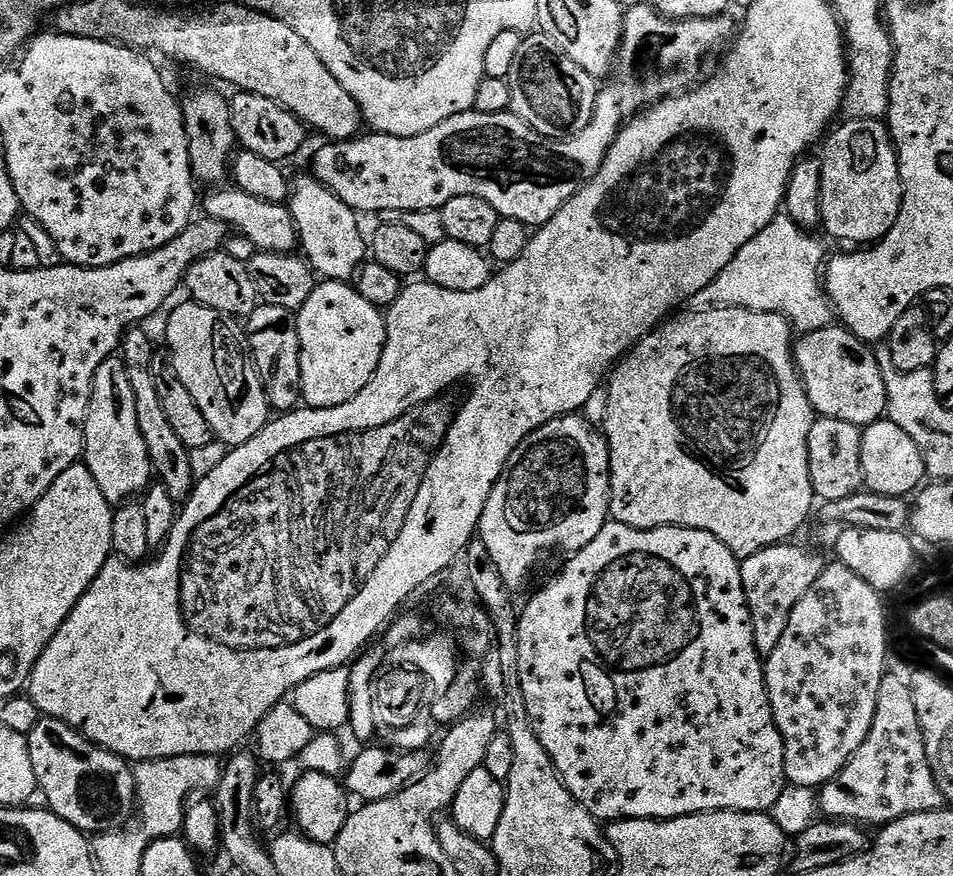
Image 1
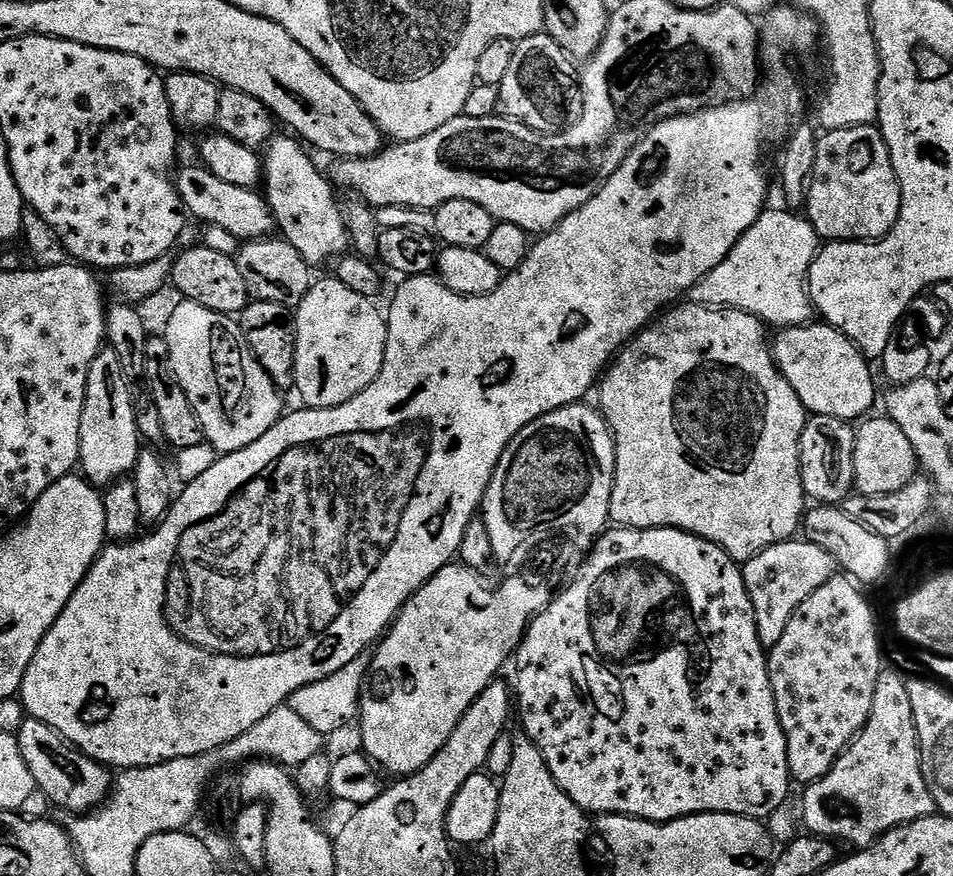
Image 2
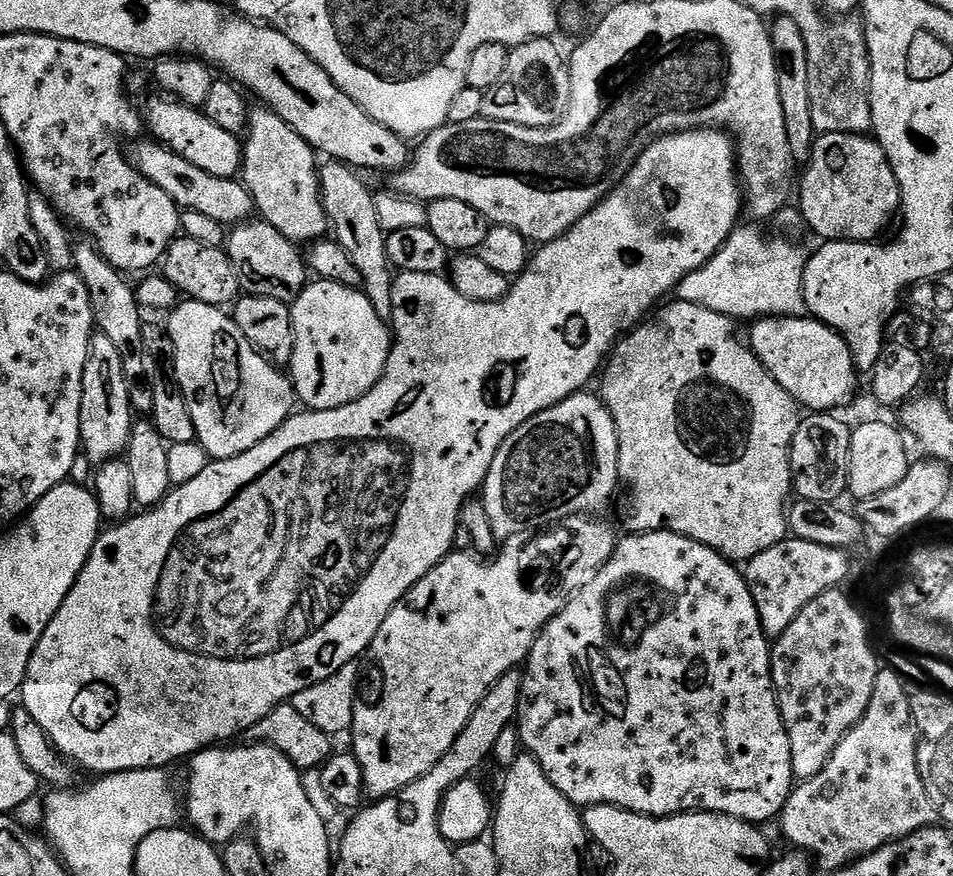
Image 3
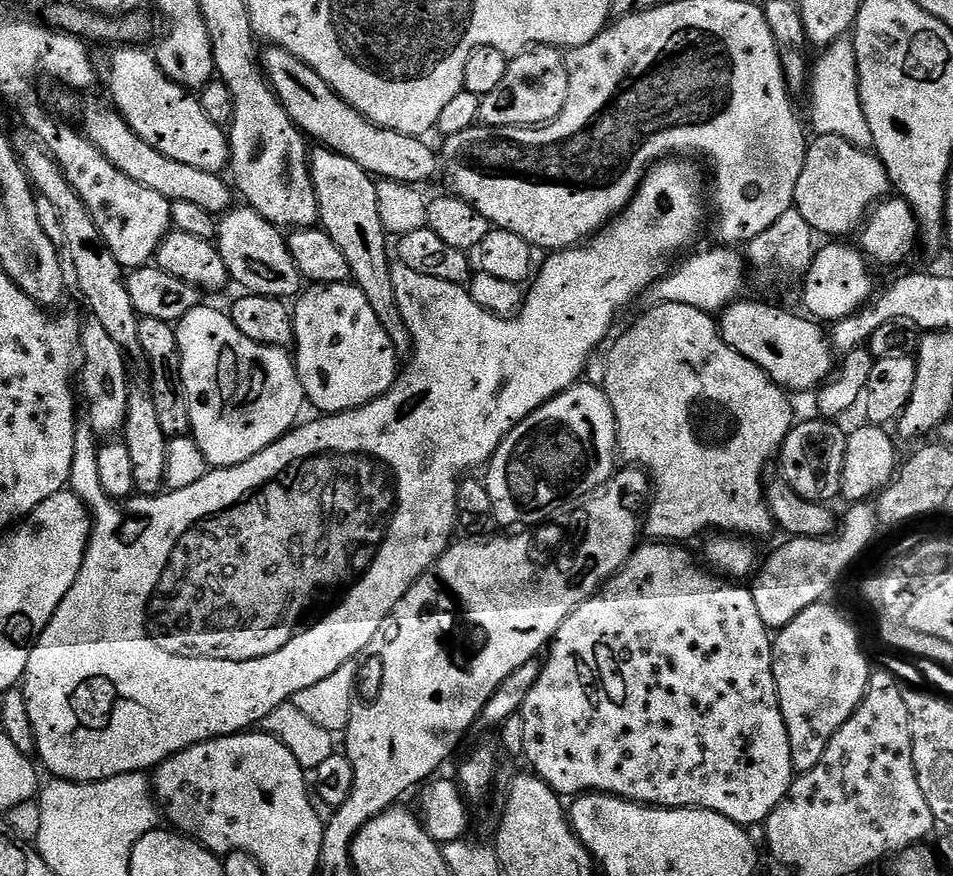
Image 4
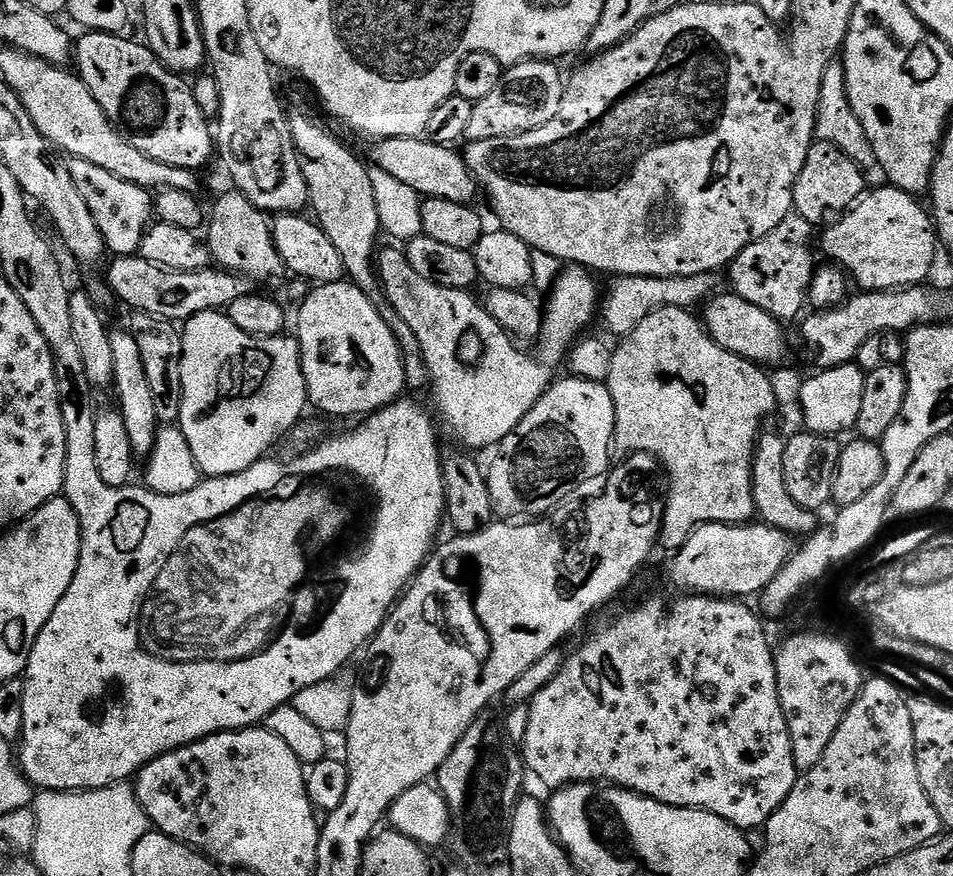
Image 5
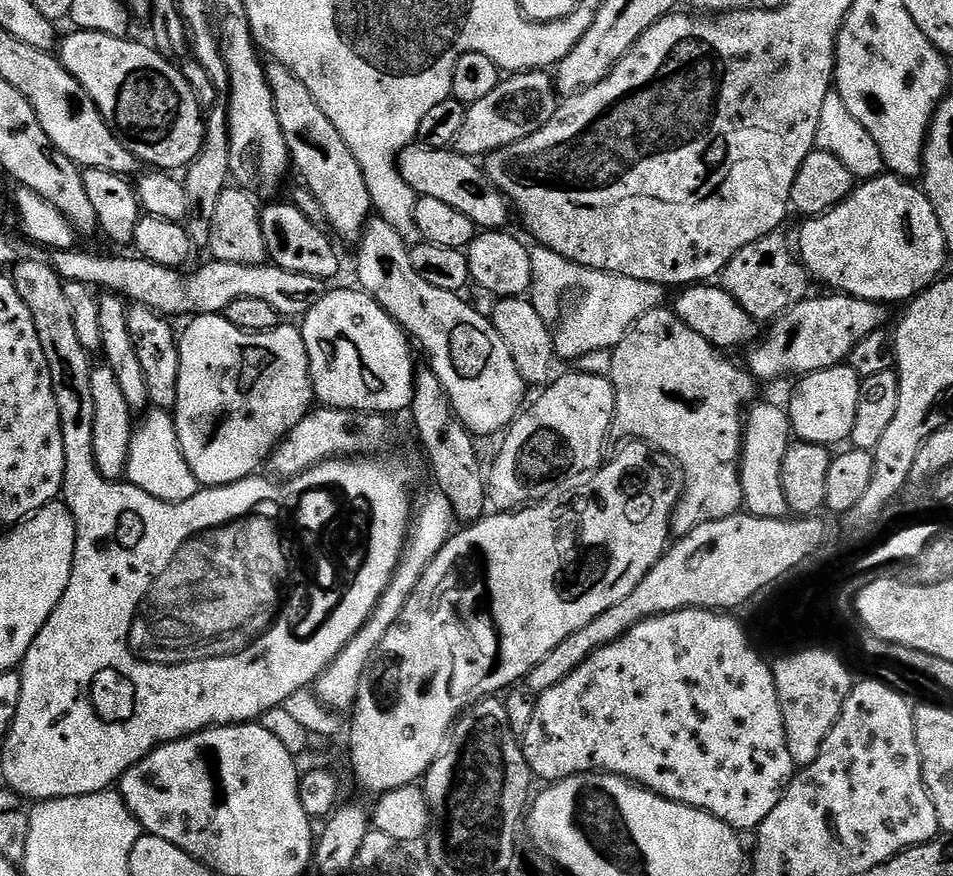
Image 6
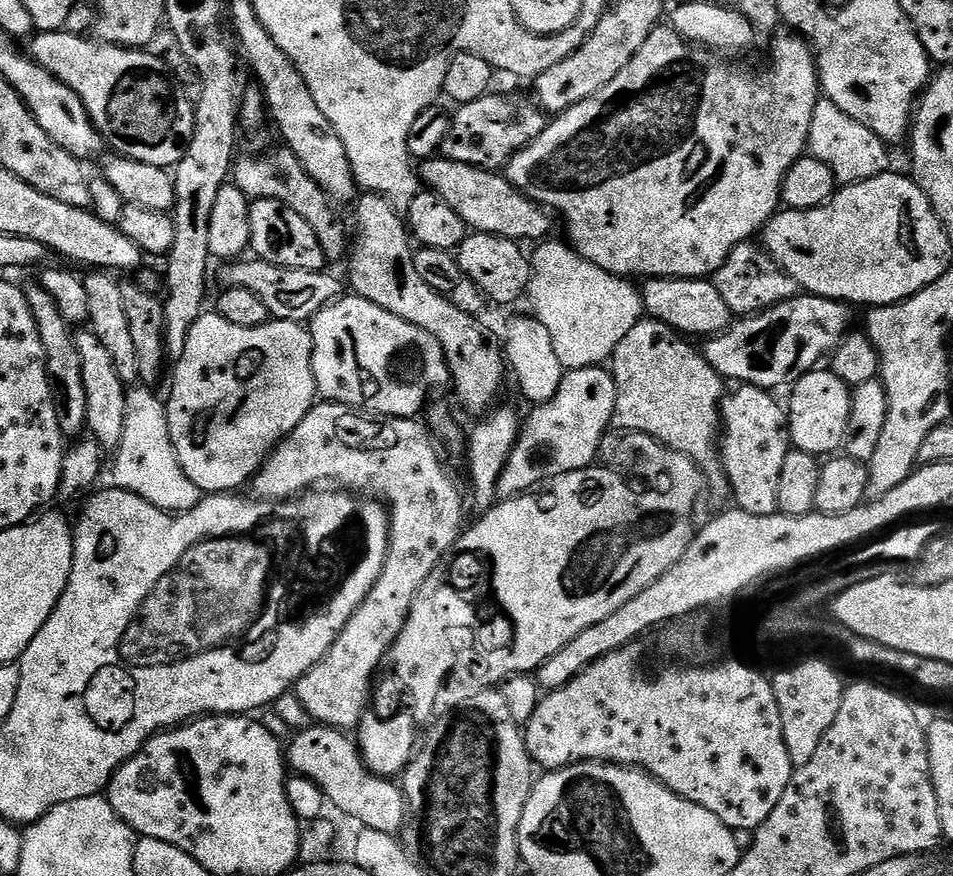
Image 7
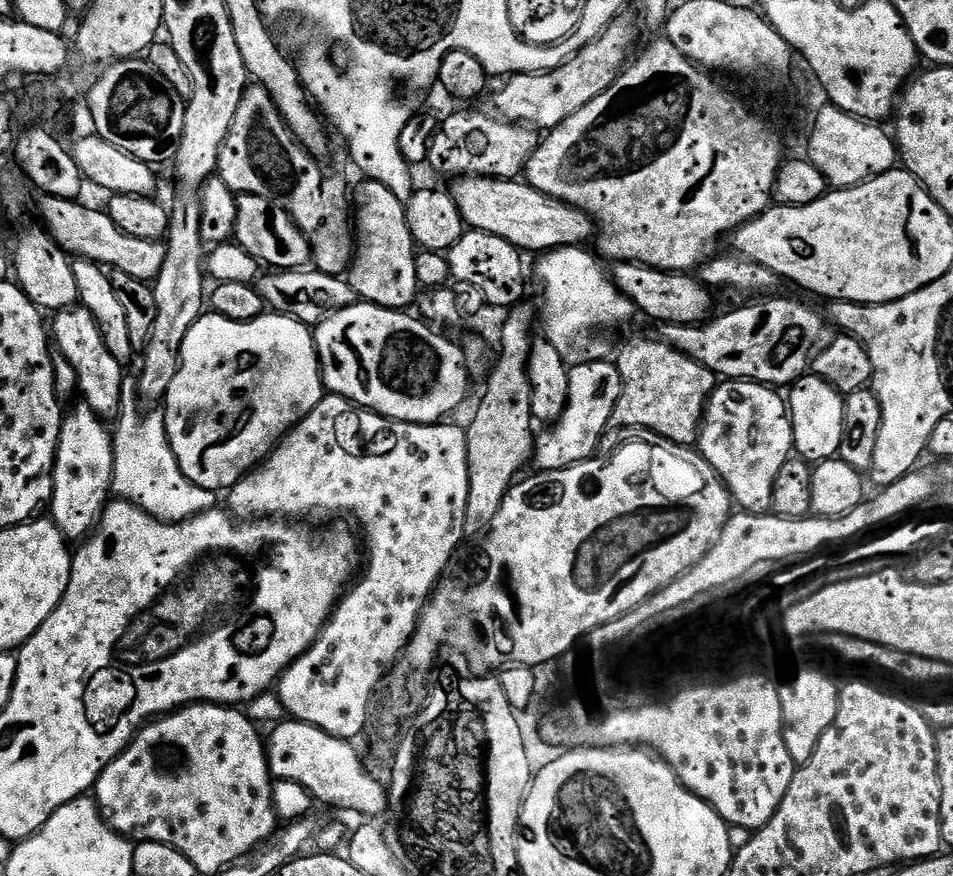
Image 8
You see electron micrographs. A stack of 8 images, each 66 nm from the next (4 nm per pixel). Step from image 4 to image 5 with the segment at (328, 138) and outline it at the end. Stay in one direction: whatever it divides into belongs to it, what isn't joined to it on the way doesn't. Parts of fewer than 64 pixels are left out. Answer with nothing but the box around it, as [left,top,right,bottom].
[371,136,478,204]

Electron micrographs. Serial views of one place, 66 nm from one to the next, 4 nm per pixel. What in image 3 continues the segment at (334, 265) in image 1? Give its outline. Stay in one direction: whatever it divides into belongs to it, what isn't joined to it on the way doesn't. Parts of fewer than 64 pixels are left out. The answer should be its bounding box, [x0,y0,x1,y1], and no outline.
[242,106,330,246]

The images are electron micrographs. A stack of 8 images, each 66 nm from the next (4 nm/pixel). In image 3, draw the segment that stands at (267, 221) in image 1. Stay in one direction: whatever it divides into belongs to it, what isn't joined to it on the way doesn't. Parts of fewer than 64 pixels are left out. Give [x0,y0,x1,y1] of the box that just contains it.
[134,141,253,226]

